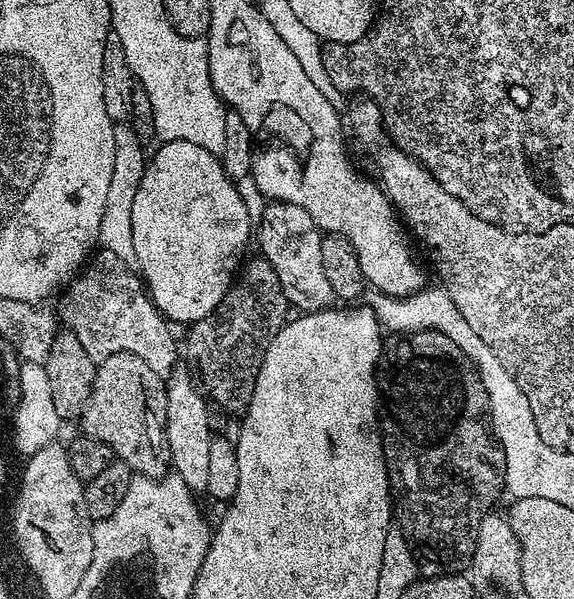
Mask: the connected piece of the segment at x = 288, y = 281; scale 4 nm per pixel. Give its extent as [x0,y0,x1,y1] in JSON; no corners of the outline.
[255,201,335,313]

